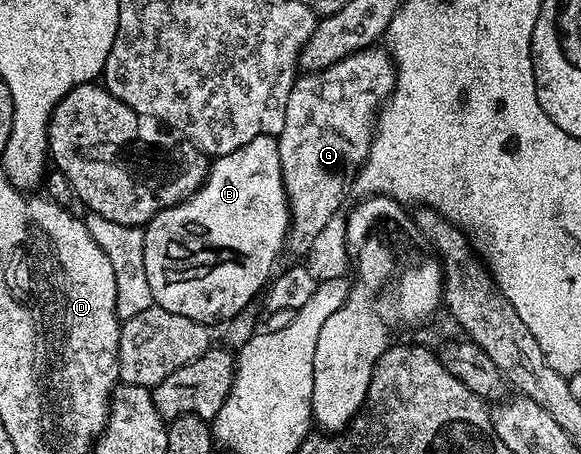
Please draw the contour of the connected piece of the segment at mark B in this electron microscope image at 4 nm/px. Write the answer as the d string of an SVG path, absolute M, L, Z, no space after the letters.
M263 135L262 137L254 137L254 141L234 149L230 153L215 156L211 160L210 170L204 179L204 184L189 199L184 199L178 205L159 211L143 228L146 281L150 281L150 293L152 294L153 304L162 309L170 309L170 313L178 313L182 317L190 317L194 321L205 325L213 325L212 323L218 322L219 319L227 321L234 318L237 313L245 310L251 304L248 302L256 294L259 296L268 287L274 272L277 270L276 258L279 257L280 251L282 255L286 247L289 222L288 195L284 191L284 182L282 181L282 161L278 153L277 136Z

